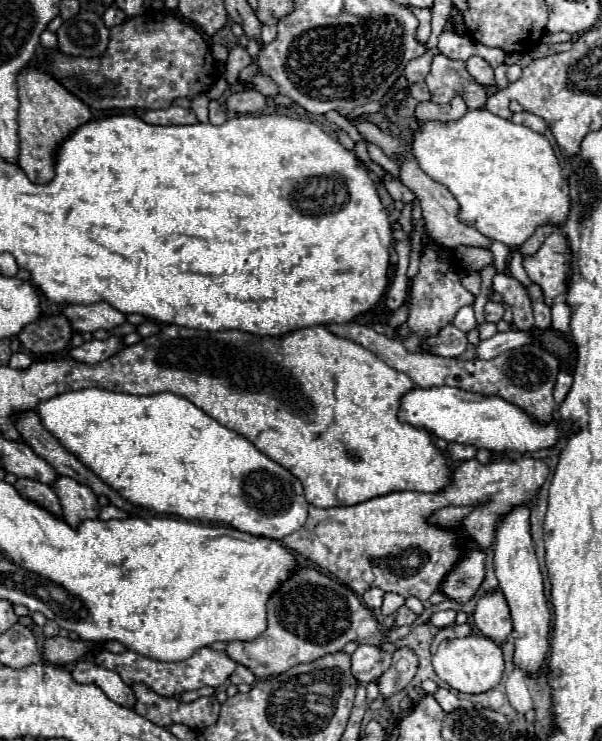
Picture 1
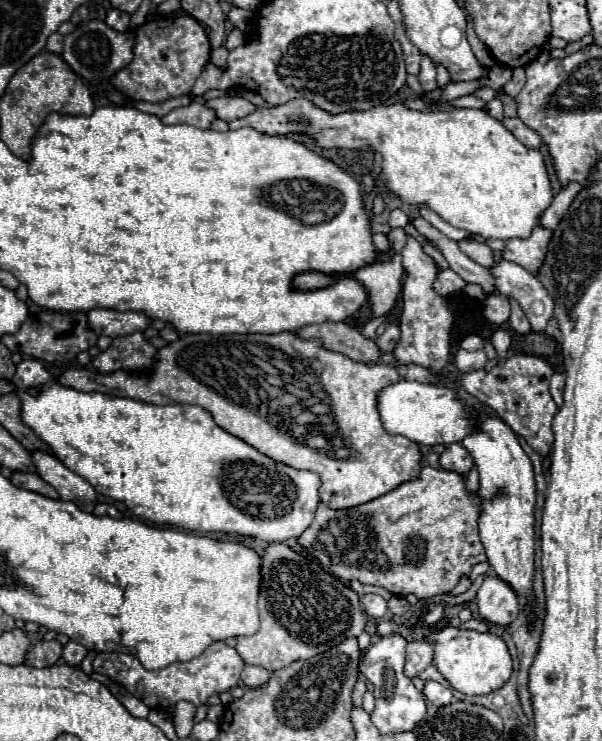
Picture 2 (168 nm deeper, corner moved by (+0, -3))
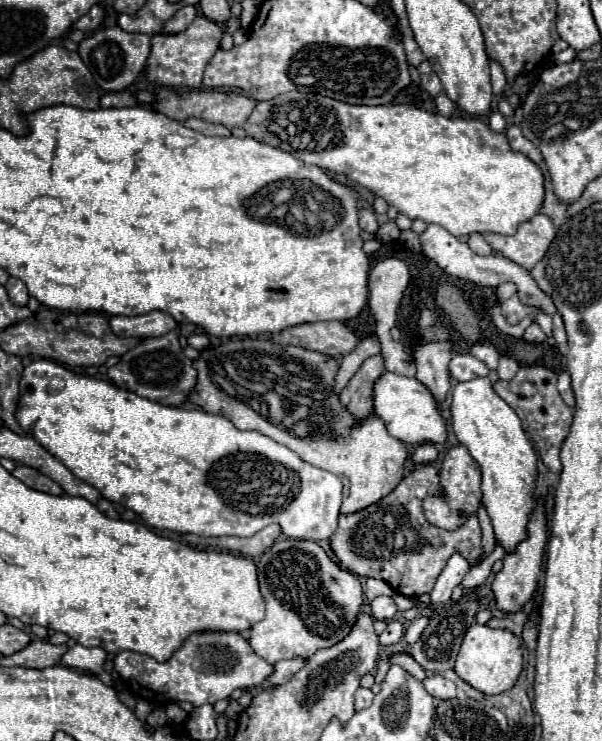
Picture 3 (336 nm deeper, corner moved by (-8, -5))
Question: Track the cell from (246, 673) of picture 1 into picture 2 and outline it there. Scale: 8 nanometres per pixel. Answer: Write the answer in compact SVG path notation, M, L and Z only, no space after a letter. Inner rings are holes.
M245 665L243 673L241 673L241 681L247 687L261 687L263 683L267 683L271 679L271 673L263 667L255 667L255 665Z

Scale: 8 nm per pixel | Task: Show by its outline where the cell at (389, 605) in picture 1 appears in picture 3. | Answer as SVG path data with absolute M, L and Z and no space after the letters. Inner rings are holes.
M365 579L363 593L365 593L365 597L369 601L373 601L375 597L381 597L381 595L395 595L395 591L391 589L391 585L383 583L381 579Z

